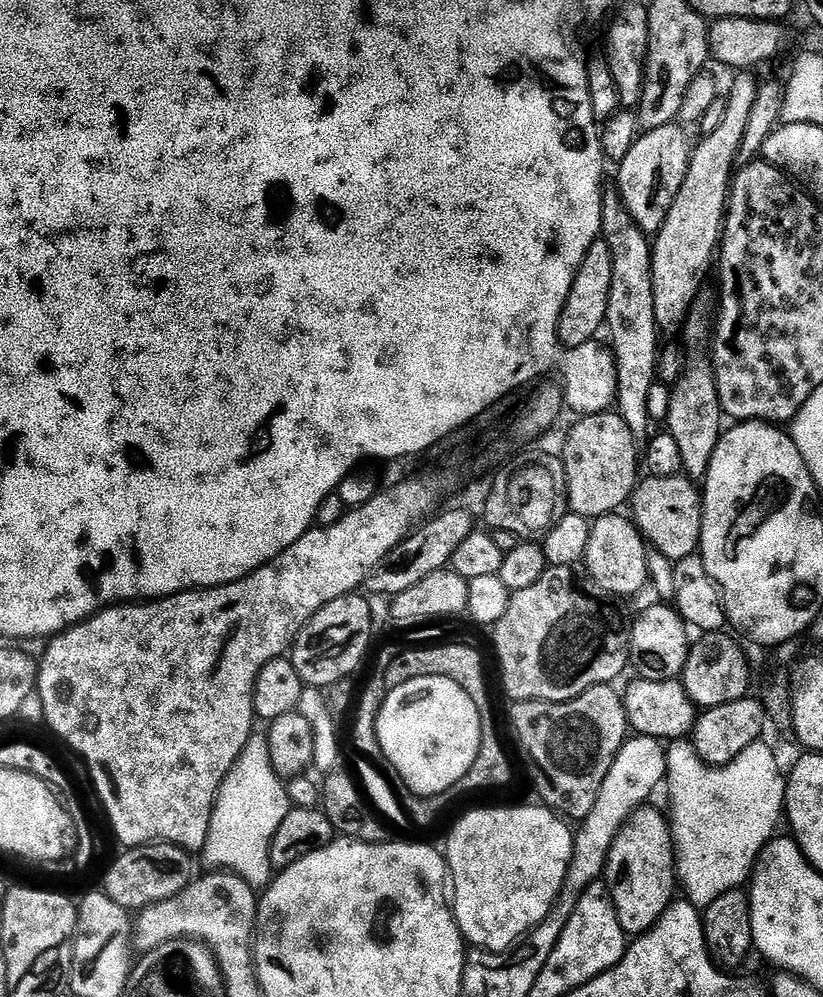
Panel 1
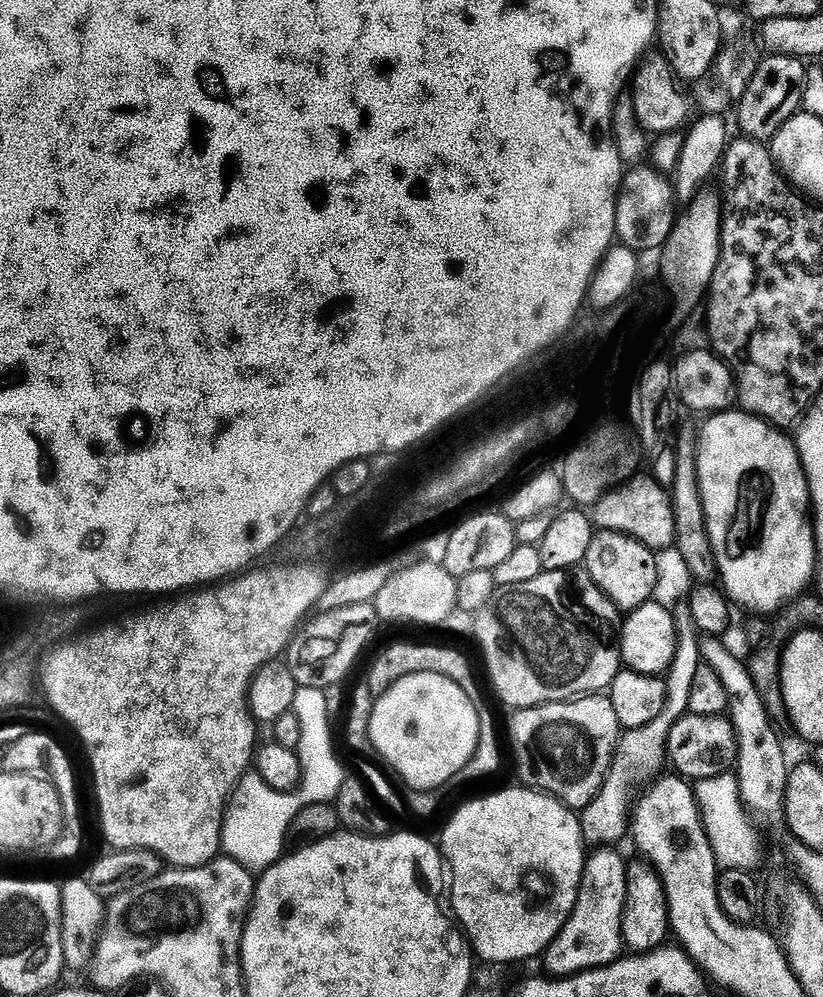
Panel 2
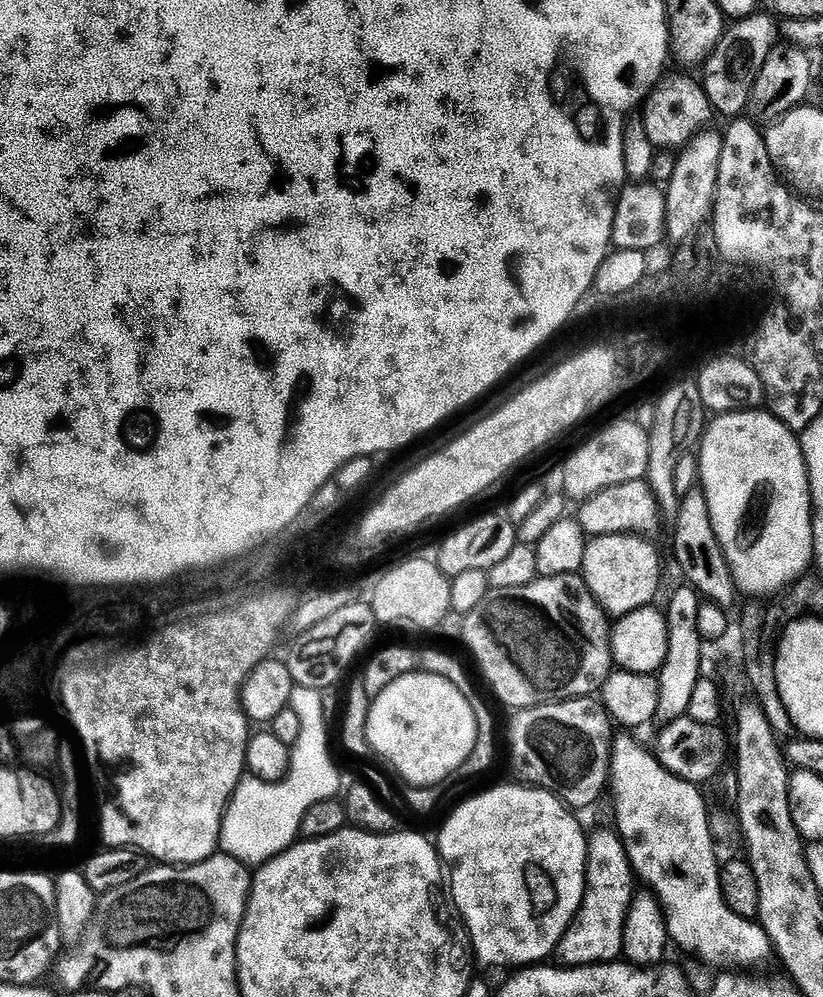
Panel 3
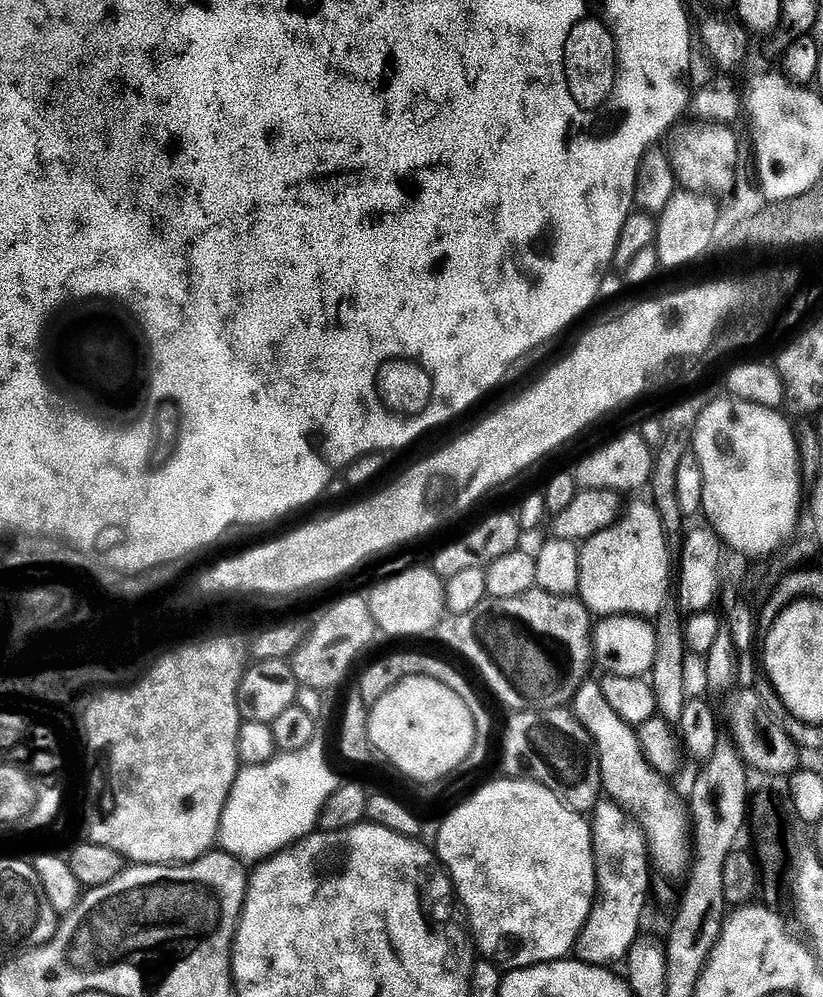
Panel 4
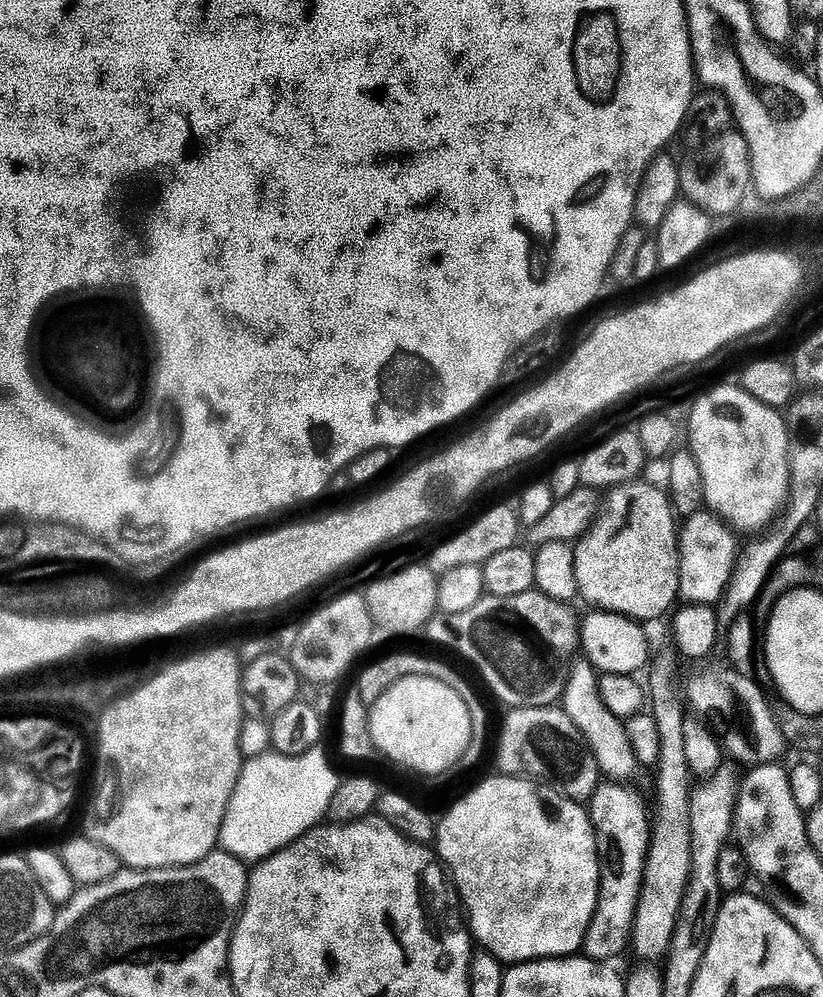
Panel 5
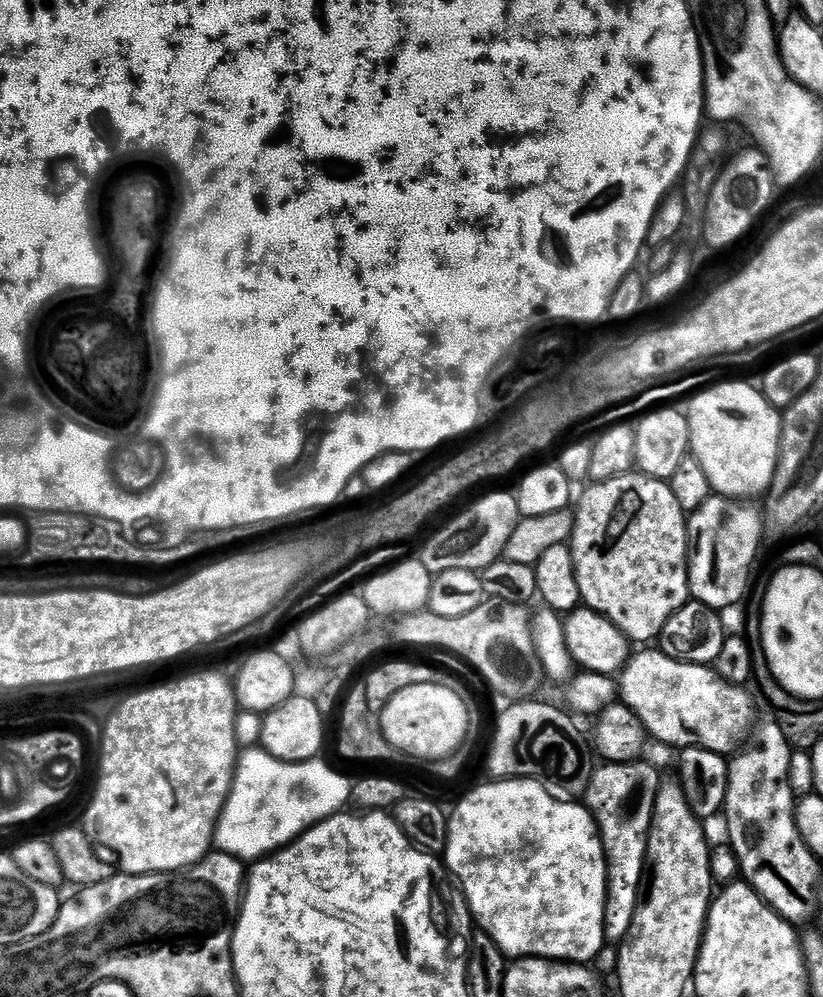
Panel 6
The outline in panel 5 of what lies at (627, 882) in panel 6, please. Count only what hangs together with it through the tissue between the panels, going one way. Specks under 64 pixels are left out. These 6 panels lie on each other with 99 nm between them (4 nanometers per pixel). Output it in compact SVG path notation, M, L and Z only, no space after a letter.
M628 782L601 783L590 801L592 829L596 832L596 849L600 855L600 897L582 949L590 960L612 962L615 956L629 951L632 928L636 925L652 825L649 805L648 808L644 805L639 790L630 785Z

